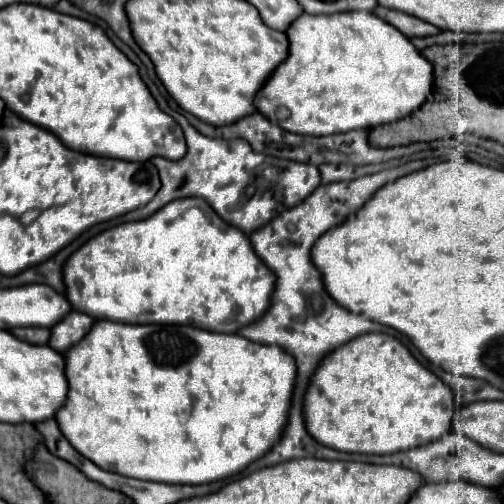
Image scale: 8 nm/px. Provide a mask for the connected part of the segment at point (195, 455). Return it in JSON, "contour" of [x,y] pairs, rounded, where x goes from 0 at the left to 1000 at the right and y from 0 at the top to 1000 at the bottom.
{"contour":[[[192,635],[185,651],[133,698],[129,710],[129,746],[137,758],[137,778],[129,802],[113,813],[113,841],[125,865],[133,865],[137,881],[177,909],[196,929],[240,944],[264,944],[272,952],[319,952],[327,960],[411,960],[427,952],[442,952],[454,940],[478,937],[490,921],[518,909],[542,881],[550,881],[562,849],[565,849],[565,817],[573,813],[573,794],[581,782],[581,706],[558,698],[550,687],[502,683],[470,663],[431,663],[411,659],[387,647],[315,647],[315,643],[240,643],[216,635]]]}

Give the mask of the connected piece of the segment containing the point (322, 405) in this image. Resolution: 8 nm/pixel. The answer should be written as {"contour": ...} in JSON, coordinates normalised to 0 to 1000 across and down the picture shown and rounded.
{"contour":[[[756,659],[716,663],[673,687],[665,698],[641,706],[617,742],[601,786],[601,829],[609,857],[629,869],[633,881],[661,893],[712,901],[780,901],[847,881],[851,873],[867,873],[867,865],[895,853],[891,833],[899,833],[903,813],[903,778],[859,738],[839,730],[788,671]]]}

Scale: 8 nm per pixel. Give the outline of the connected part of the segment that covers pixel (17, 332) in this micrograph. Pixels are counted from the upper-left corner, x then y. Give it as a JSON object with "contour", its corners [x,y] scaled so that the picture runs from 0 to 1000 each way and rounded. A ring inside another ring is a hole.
{"contour":[[[26,651],[22,663],[58,683],[93,683],[93,675],[97,675],[93,651]]]}

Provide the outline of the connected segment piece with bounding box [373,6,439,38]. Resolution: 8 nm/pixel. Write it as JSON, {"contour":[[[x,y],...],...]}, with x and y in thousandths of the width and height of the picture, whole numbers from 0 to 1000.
{"contour":[[[748,12],[740,20],[756,40],[772,44],[776,52],[784,52],[796,67],[804,67],[808,75],[819,75],[819,71],[859,71],[867,67],[871,60],[851,48],[851,44],[839,44],[831,36],[819,36],[812,28],[800,28],[792,20],[776,20],[776,16],[764,16],[764,12]]]}

